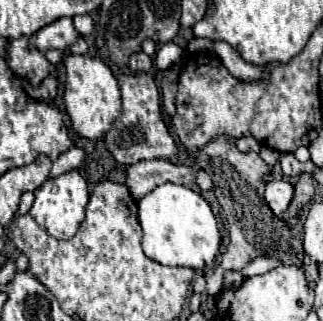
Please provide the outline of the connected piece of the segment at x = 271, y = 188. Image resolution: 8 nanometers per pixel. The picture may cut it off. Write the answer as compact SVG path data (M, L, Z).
M271 180L265 190L265 200L273 214L283 214L293 198L293 184L287 180Z

